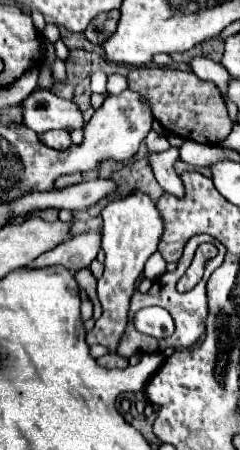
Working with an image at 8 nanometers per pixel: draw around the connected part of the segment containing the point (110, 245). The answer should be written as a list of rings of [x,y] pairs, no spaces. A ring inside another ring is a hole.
[[[135,190],[129,196],[111,200],[103,210],[103,252],[105,252],[105,272],[101,280],[97,282],[97,294],[103,306],[103,316],[95,322],[93,330],[87,332],[87,344],[101,344],[107,346],[111,352],[117,350],[121,332],[127,324],[127,312],[129,312],[129,300],[135,292],[135,284],[143,272],[143,266],[147,258],[157,252],[157,244],[163,234],[163,218],[155,206],[155,202],[149,198],[149,194]]]

